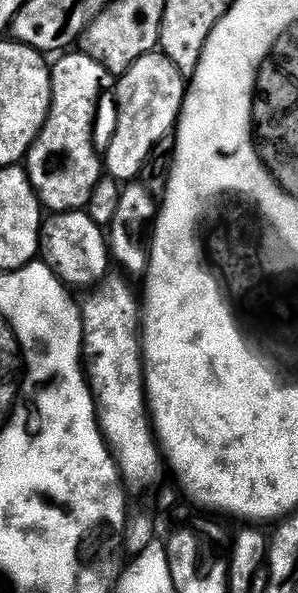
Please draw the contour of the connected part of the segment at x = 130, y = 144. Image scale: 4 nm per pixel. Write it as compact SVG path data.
M157 50L138 58L115 84L116 129L108 144L108 156L106 152L106 172L117 182L132 182L145 171L154 146L175 129L184 105L186 78L170 58Z

